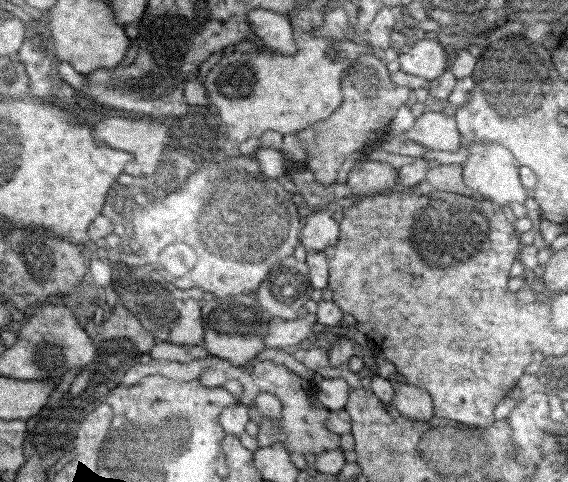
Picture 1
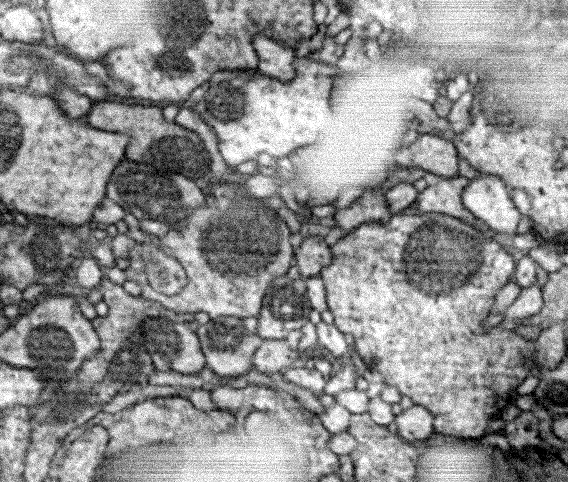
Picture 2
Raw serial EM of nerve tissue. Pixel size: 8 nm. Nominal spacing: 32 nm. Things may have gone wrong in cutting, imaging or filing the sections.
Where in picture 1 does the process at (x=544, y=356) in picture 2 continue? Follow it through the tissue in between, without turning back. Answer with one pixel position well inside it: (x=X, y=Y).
(x=567, y=308)

